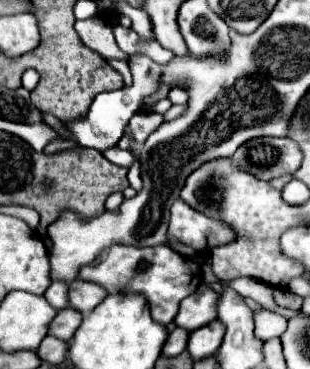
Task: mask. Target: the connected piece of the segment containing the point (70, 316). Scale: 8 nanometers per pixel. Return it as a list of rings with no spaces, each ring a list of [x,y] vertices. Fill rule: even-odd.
[[[64,308],[62,312],[56,314],[56,318],[50,322],[48,326],[48,334],[54,338],[60,338],[64,342],[70,340],[70,336],[74,336],[78,324],[82,322],[82,314],[74,312],[72,308]]]

